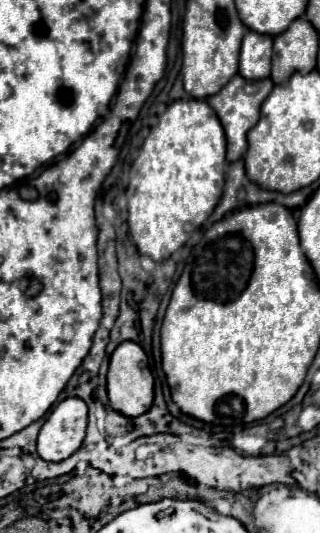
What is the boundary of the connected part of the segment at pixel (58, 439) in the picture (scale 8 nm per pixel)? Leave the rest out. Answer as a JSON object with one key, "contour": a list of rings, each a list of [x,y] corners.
{"contour":[[[80,398],[62,400],[38,434],[37,454],[46,461],[60,462],[74,454],[86,435],[88,406]]]}

